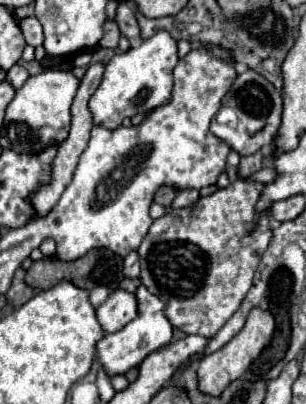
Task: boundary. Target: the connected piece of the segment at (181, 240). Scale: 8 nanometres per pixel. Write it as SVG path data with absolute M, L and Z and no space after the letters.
M237 179L225 189L217 189L215 193L201 197L193 205L171 209L169 213L153 221L149 233L139 247L141 283L149 287L151 293L167 301L165 313L175 329L183 333L213 337L241 305L251 287L255 267L271 241L269 211L265 209L257 213L261 189L265 189L263 183L257 183L253 179Z

